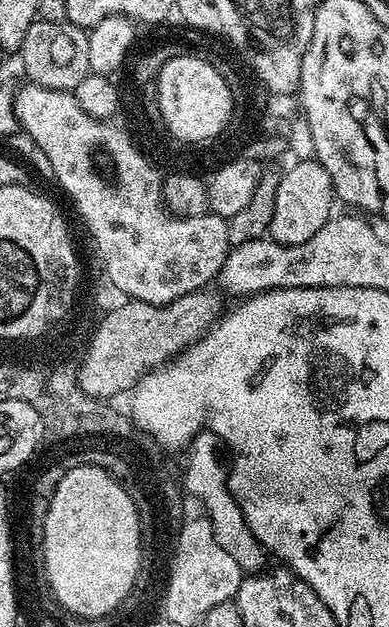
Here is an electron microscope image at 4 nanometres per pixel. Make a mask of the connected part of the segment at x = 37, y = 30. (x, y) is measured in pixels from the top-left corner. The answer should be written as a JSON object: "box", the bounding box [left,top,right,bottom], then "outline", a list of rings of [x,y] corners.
{"box":[19,19,91,91],"outline":[[[38,19],[27,29],[27,37],[23,37],[23,45],[19,52],[21,67],[25,70],[25,79],[39,85],[43,89],[59,89],[74,91],[91,72],[91,49],[87,46],[88,30],[67,22],[54,25],[52,21]]]}

